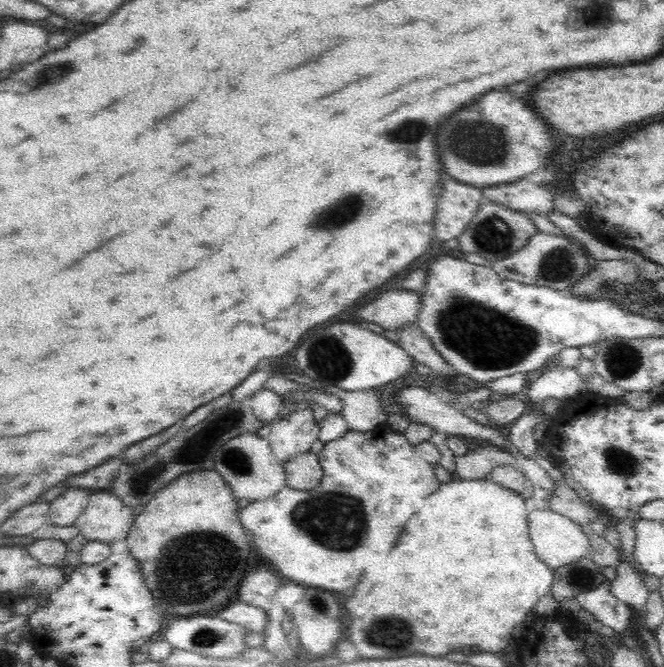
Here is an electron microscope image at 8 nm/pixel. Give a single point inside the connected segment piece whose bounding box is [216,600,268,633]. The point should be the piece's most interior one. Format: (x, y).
(254, 619)

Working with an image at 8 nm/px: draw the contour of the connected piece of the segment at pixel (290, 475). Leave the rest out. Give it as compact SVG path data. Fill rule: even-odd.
M311 452L297 455L283 463L286 471L286 486L290 489L307 490L316 488L323 476L319 458Z

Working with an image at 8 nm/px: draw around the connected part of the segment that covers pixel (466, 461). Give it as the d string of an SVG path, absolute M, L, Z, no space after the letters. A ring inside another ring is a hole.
M493 444L484 445L462 456L455 456L455 469L452 472L459 475L460 479L476 480L488 477L489 472L498 465L515 467L516 459L500 450Z

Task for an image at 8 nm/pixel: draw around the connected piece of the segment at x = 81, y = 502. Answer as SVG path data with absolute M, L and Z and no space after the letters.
M68 487L67 491L50 502L48 519L50 524L72 526L85 510L89 496L86 488Z

